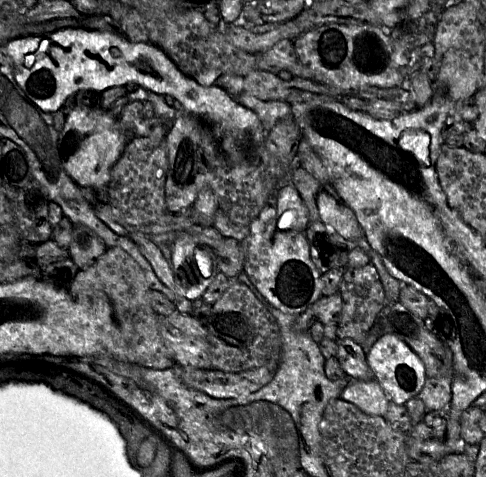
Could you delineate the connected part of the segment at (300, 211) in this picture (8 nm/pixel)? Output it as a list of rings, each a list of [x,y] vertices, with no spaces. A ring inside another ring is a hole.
[[[286,183],[275,195],[275,208],[279,217],[279,227],[290,227],[305,231],[310,223],[309,212],[298,190],[292,183]]]

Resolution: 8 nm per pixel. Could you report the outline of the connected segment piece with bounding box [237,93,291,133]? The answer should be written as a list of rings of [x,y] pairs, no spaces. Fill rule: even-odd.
[[[240,93],[237,101],[255,112],[261,120],[264,131],[267,133],[281,119],[291,115],[290,105],[281,100],[262,100],[255,96]]]

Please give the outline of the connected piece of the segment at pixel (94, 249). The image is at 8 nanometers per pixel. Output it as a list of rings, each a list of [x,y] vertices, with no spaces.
[[[75,225],[67,250],[77,267],[85,269],[92,265],[107,247],[93,230],[83,225]]]

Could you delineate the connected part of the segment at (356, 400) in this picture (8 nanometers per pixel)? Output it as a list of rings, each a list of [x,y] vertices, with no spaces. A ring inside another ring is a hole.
[[[375,378],[351,380],[343,389],[340,399],[352,403],[365,414],[383,417],[390,399]]]

